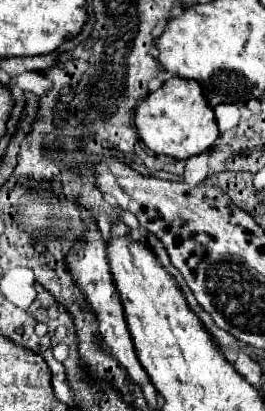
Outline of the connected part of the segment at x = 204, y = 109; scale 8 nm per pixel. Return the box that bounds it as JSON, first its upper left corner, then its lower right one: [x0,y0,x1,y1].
[135,77,219,159]

